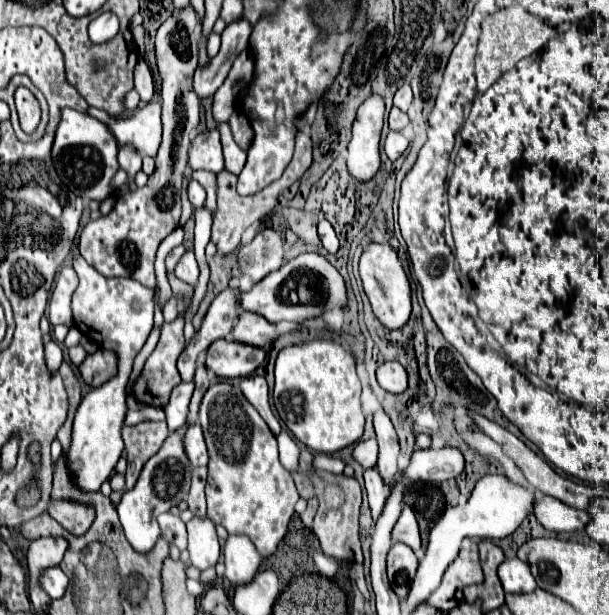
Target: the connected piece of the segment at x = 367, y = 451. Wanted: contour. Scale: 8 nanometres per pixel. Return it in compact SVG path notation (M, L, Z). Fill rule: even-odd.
M376 438L366 440L366 442L358 442L354 448L354 458L364 466L364 468L372 468L378 462L378 442Z

